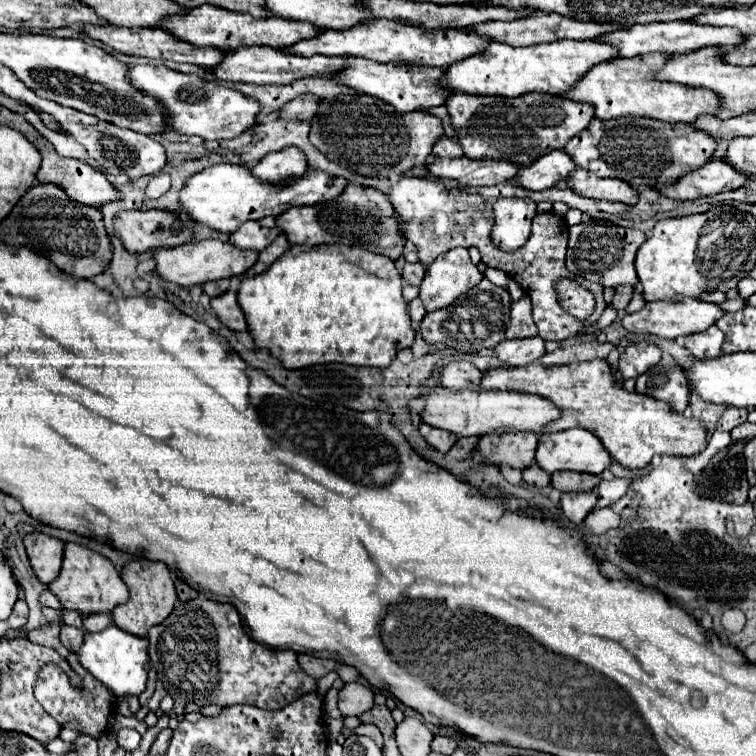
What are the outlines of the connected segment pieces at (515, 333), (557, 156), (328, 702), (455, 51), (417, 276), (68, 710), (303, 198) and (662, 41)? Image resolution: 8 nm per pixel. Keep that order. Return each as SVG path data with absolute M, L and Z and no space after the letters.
M523 296L511 304L511 322L505 330L505 338L529 338L537 334L537 326L531 316L531 300Z
M553 150L537 158L535 162L521 166L511 182L525 190L545 190L555 186L559 180L565 180L573 170L573 160L569 160L569 156L563 150Z
M331 688L325 694L325 714L327 718L341 718L341 712L337 708L337 688Z
M371 20L371 22L355 24L353 28L345 28L345 30L323 30L315 38L299 40L297 44L291 44L281 50L293 56L313 56L313 54L361 56L375 62L407 62L407 64L447 68L449 64L457 60L483 52L487 46L489 46L489 40L473 32L467 32L463 28L461 30L459 28L427 30L427 28L417 28L411 24L401 24L397 20Z
M413 262L413 264L405 264L403 266L403 272L401 272L401 276L405 278L405 282L407 284L415 284L415 286L419 286L421 284L421 280L423 280L423 276L425 276L425 266L423 266L423 262Z
M73 652L67 656L67 660L69 660L71 668L77 672L77 676L83 680L83 686L75 688L71 684L71 680L67 678L67 674L63 674L57 666L45 666L35 684L35 698L59 724L65 724L65 720L69 720L69 716L73 716L81 724L81 732L85 732L93 738L99 738L107 730L107 716L115 708L115 696L105 692L105 688L101 688L101 684L97 684L97 680L93 680L93 676L89 676L89 672L85 672L81 668L81 664L77 664L77 656Z
M215 164L185 180L185 186L179 192L179 204L181 204L181 212L189 214L195 222L201 222L213 230L229 234L229 232L235 232L235 228L247 220L277 216L291 206L329 202L337 198L345 186L347 186L347 180L329 176L325 172L313 172L313 170L297 178L293 184L263 184L263 182L257 182L245 166Z
M681 20L681 22L657 22L657 24L645 24L645 26L635 24L633 28L607 32L595 40L615 46L619 58L633 58L637 54L649 54L649 52L673 54L673 52L691 52L695 48L705 48L705 46L737 46L741 42L741 34L733 28L699 26L695 22Z

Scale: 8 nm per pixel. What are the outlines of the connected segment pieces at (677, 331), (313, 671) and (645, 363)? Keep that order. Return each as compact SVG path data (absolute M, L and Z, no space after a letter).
M675 298L675 300L663 300L663 302L647 302L643 310L635 314L623 316L623 328L627 332L639 332L639 334L655 334L661 338L679 338L689 336L697 332L705 332L715 320L719 320L725 314L725 310L713 302L703 300L689 300L689 298Z
M299 654L299 664L301 668L315 678L323 678L325 674L333 672L337 668L335 660L325 660L325 658L317 658L313 654Z
M639 342L639 344L629 344L627 350L621 354L619 360L619 372L623 380L637 378L643 372L647 372L651 366L659 364L661 360L661 350L649 342Z

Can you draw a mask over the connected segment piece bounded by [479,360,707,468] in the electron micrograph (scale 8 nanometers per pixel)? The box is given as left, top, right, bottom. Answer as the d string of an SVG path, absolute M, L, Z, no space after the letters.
M605 360L571 362L563 366L529 364L519 368L491 368L483 372L483 390L517 390L537 394L551 400L559 408L559 418L545 426L545 432L559 432L565 428L585 428L593 432L607 448L613 460L625 468L643 468L655 454L679 454L693 456L705 450L707 432L703 424L693 418L669 412L669 404L641 396L637 392L625 392L615 384L611 368Z

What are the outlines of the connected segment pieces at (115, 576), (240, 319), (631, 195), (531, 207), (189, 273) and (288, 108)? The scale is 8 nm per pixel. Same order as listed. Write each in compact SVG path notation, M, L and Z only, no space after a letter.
M65 544L65 556L59 576L49 584L49 590L61 600L63 608L77 610L83 614L99 614L111 612L117 604L123 604L129 598L127 584L121 580L119 572L111 564L109 558L99 556L87 546L81 544Z
M227 290L225 294L211 300L211 308L217 314L217 318L231 330L247 330L247 320L243 316L243 310L237 302L237 294L233 290Z
M579 168L567 178L567 186L585 198L613 200L613 202L625 202L625 204L637 202L637 192L629 184L625 184L623 180L597 178L591 172L585 172Z
M499 198L493 202L493 244L503 252L521 248L531 232L537 204L529 198Z
M199 240L199 242L189 242L183 246L175 248L159 248L153 250L153 260L157 264L155 272L173 284L179 284L183 288L191 288L197 284L221 280L221 278L231 278L247 272L251 264L257 260L257 252L253 250L239 250L231 242L221 242L221 240Z
M303 94L299 98L293 98L279 110L279 118L283 120L311 120L317 112L319 98L313 94Z

